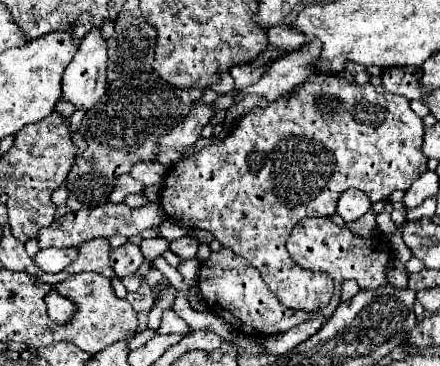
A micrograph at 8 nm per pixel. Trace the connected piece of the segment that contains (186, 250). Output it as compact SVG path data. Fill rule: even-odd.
M181 237L177 241L171 241L171 251L181 259L193 259L197 255L197 249L199 249L199 241L193 237Z

